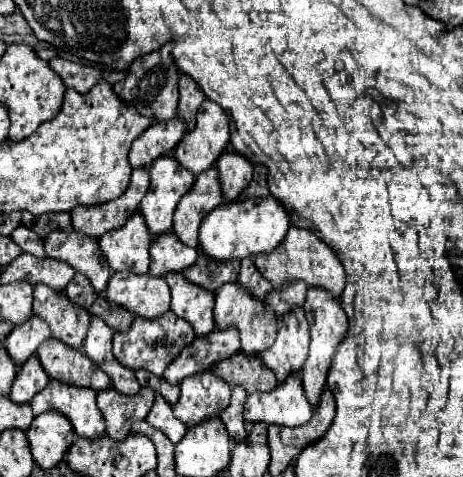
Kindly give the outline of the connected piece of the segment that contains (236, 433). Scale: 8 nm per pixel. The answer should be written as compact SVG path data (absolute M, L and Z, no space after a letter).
M232 388L230 404L224 408L224 414L220 414L230 438L236 440L236 442L246 440L246 436L248 436L248 430L246 430L246 424L244 424L244 418L242 418L246 396L248 394L244 392L244 388Z

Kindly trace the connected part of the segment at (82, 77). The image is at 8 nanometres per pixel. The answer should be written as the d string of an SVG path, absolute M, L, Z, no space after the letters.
M52 58L50 66L64 80L64 84L68 88L74 88L78 92L88 92L98 80L104 78L102 70L86 66L86 64L70 62L70 60L64 60L64 58Z

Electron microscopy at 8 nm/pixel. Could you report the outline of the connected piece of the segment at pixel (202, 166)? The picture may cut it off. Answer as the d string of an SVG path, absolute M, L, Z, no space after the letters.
M204 100L196 118L196 128L180 140L174 156L184 168L200 174L214 166L218 156L228 148L228 136L228 116L218 104Z

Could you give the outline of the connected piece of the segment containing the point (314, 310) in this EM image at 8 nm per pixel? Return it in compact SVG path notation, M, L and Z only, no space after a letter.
M308 288L304 310L306 310L306 316L310 322L310 352L308 352L308 360L304 362L304 368L302 368L302 384L304 384L310 404L316 406L320 400L320 394L324 390L324 384L326 384L326 374L328 374L328 366L334 356L334 350L336 350L340 338L344 336L344 332L348 330L348 318L346 318L346 312L342 310L340 302L334 296L328 296L328 292L324 292L320 288Z

